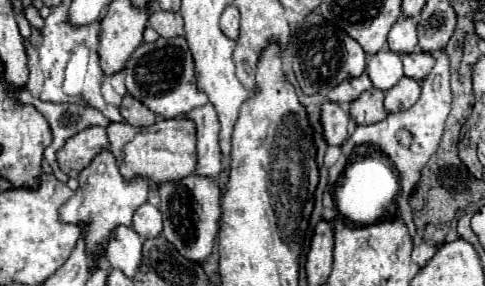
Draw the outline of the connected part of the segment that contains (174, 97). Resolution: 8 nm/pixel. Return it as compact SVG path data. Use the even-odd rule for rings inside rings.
M159 38L157 42L141 44L125 66L125 86L135 100L141 100L153 114L165 120L183 116L189 110L207 104L207 96L197 90L193 58L185 38Z

